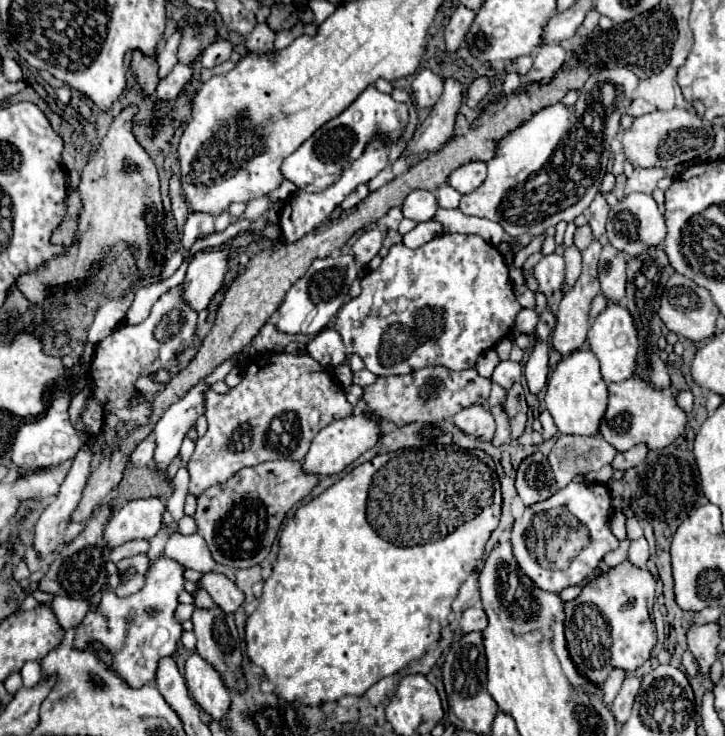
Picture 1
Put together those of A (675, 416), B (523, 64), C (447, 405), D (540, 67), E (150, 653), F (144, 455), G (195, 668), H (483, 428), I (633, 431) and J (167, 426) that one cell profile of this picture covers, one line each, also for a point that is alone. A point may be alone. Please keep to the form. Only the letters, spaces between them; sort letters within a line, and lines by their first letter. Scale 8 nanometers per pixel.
A I
B
C
D
E
F
G
H
J

